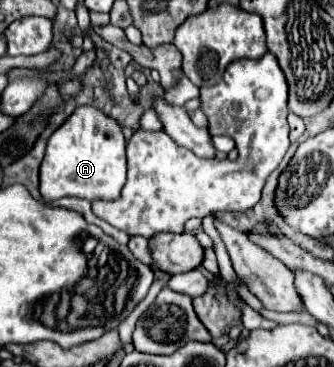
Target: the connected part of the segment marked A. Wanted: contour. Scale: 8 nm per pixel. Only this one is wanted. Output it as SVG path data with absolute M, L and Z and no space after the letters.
M83 105L77 107L75 113L51 135L45 159L41 163L41 195L43 199L55 201L61 197L79 197L87 201L111 201L119 197L119 191L125 183L125 171L127 171L127 155L125 155L125 137L117 121L109 119L103 111Z

